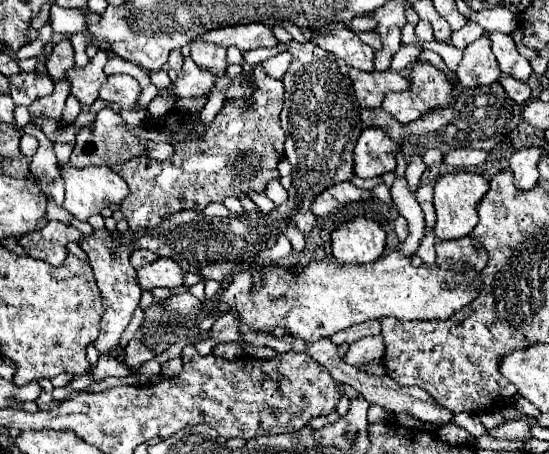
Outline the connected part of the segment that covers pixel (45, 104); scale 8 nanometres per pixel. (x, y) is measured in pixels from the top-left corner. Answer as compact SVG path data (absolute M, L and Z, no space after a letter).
M56 80L56 86L54 86L52 96L40 98L40 100L36 100L36 102L30 104L30 108L28 108L28 112L30 112L30 126L40 128L40 126L36 124L36 120L38 120L40 116L60 120L68 94L70 94L70 84L68 84L66 80Z

